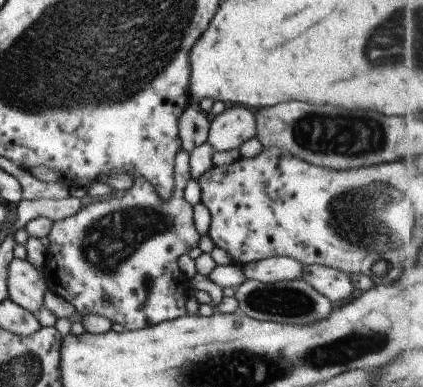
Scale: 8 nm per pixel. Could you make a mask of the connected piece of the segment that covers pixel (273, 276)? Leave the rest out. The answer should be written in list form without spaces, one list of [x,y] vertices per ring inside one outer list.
[[[284,256],[260,258],[239,267],[246,280],[256,280],[263,284],[273,284],[284,279],[301,279],[304,266],[296,260]]]

